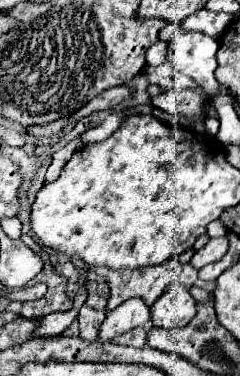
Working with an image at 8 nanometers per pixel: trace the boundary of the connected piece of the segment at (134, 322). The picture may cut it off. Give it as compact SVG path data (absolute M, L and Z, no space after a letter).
M131 298L129 302L123 302L117 306L117 310L109 312L105 322L99 328L97 342L111 342L115 336L125 334L137 326L143 326L151 320L149 306L141 302L141 298Z

